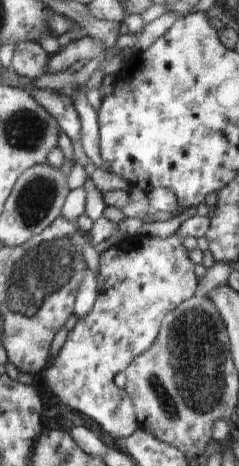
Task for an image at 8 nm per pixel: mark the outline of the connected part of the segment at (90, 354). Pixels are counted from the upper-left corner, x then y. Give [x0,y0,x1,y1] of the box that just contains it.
[38,215,210,439]

